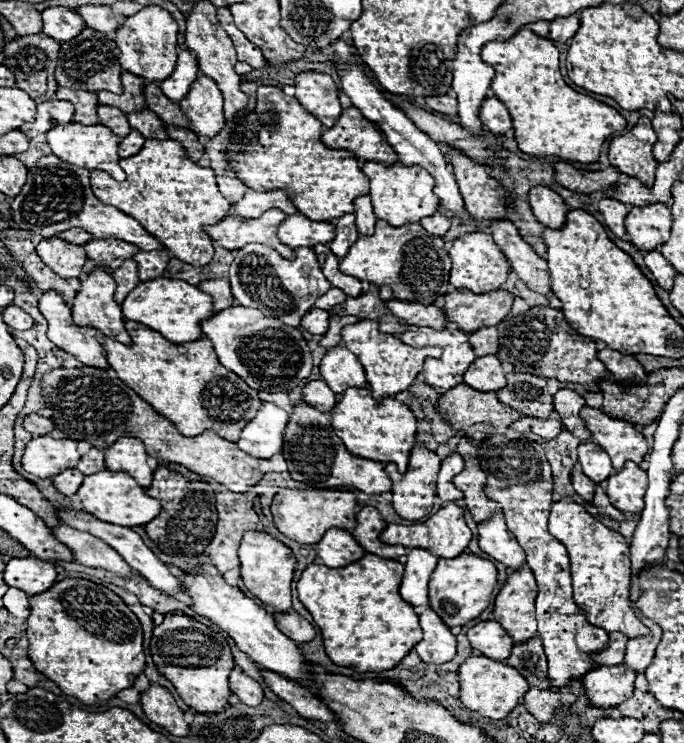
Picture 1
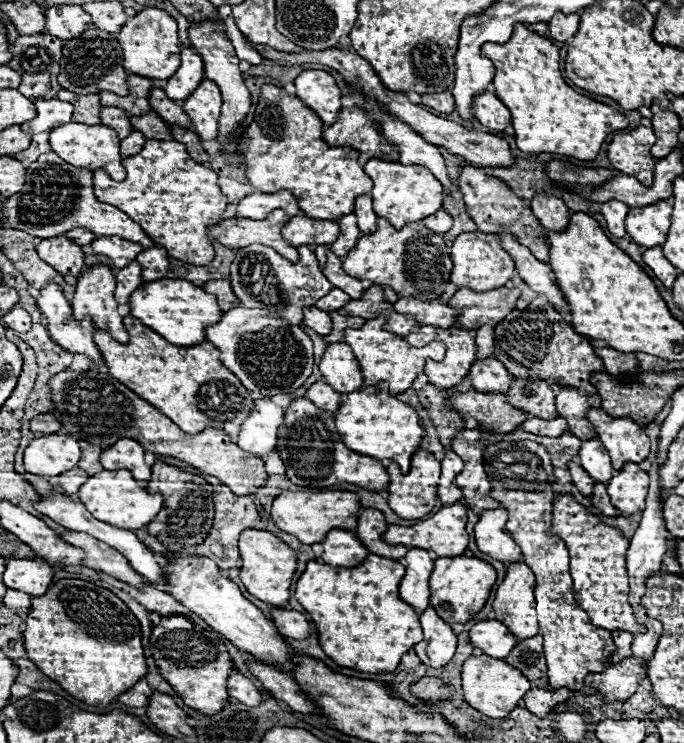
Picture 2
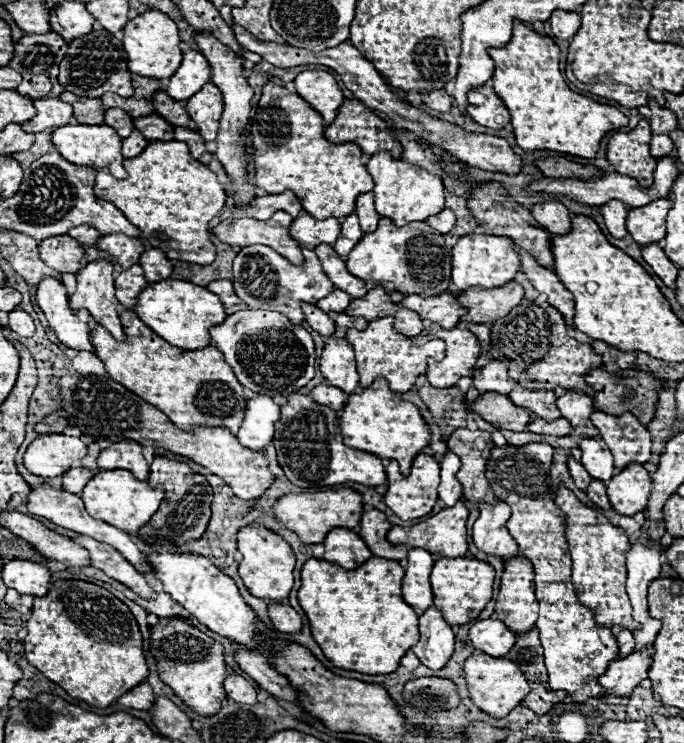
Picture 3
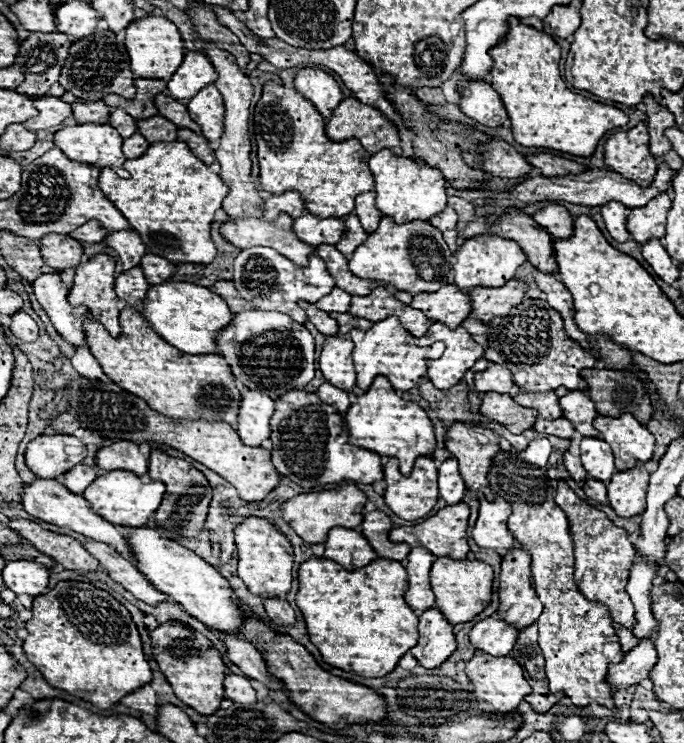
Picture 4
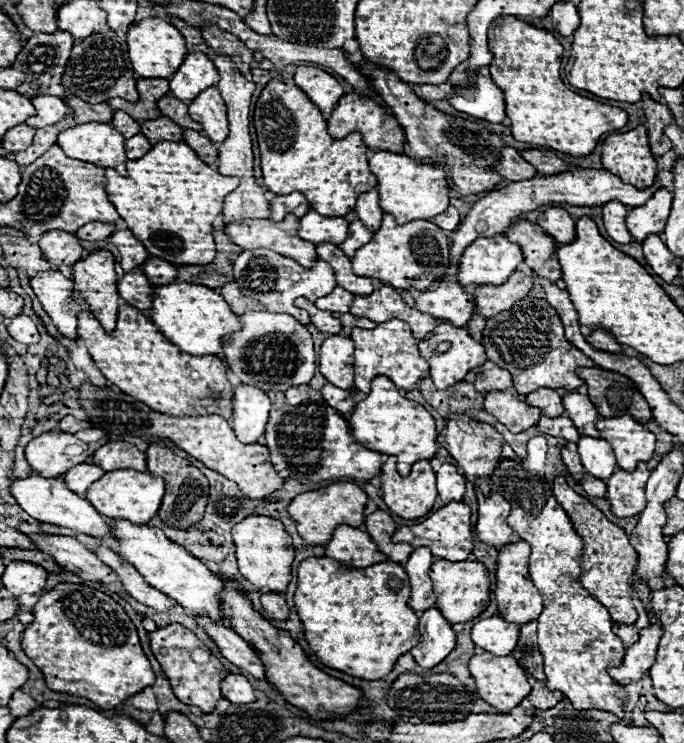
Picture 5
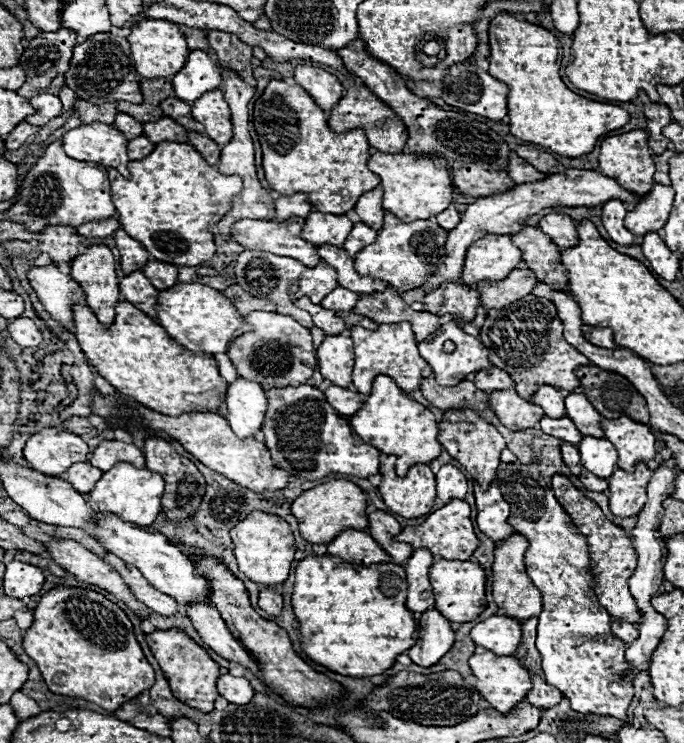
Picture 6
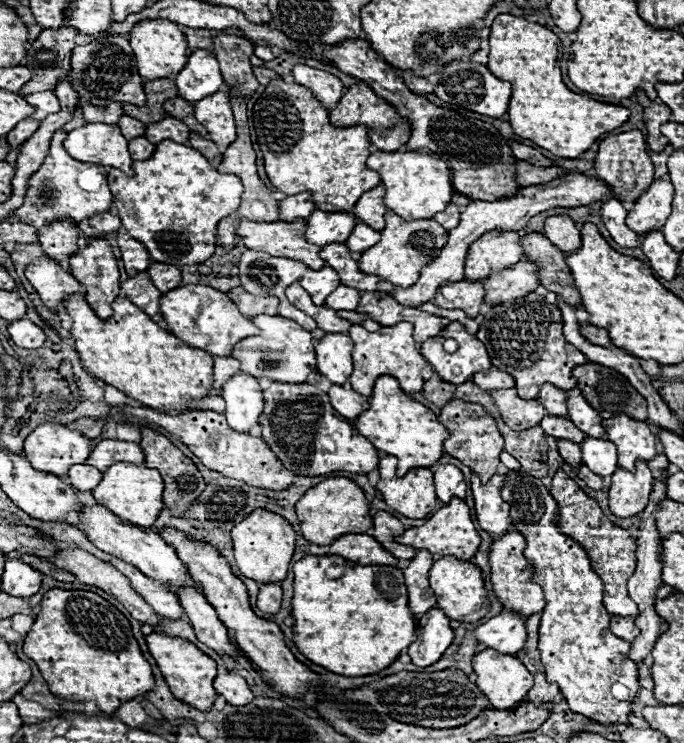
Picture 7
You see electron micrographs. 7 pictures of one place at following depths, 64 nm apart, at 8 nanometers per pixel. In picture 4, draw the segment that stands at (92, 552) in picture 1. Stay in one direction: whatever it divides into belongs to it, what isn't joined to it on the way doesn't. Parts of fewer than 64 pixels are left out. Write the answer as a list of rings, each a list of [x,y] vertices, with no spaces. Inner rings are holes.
[[[86,542],[84,548],[98,558],[98,562],[102,564],[102,568],[108,572],[108,576],[114,582],[120,582],[128,592],[132,592],[138,600],[150,604],[150,606],[158,606],[160,602],[168,600],[174,602],[170,596],[158,592],[134,566],[132,562],[128,562],[126,558],[122,558],[114,548],[102,544],[102,542]]]

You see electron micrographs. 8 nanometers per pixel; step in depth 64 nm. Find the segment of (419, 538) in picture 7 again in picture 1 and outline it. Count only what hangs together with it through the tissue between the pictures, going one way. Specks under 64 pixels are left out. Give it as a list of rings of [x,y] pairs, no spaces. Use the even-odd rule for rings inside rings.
[[[448,504],[448,506],[440,508],[432,518],[428,518],[422,524],[414,524],[414,526],[388,524],[386,530],[380,534],[380,540],[386,544],[400,544],[406,548],[422,548],[422,550],[428,550],[440,558],[454,558],[454,556],[462,554],[466,550],[470,538],[472,538],[472,532],[466,526],[464,510],[458,504]]]

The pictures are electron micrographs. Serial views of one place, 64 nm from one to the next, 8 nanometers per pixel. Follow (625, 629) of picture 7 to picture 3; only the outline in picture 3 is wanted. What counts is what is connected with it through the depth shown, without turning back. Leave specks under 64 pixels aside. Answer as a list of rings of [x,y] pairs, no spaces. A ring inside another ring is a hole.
[[[614,626],[612,628],[616,640],[618,640],[618,646],[620,646],[620,656],[624,658],[626,654],[630,654],[634,650],[634,638],[632,638],[632,632],[630,630],[622,630],[622,626]]]

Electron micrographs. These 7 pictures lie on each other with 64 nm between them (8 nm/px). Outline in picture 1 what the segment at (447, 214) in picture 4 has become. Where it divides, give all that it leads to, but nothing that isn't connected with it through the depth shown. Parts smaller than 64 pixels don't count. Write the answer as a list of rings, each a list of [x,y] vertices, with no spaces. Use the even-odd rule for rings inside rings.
[[[436,212],[434,216],[430,218],[422,218],[420,224],[430,232],[430,234],[436,234],[436,236],[444,236],[450,228],[450,218],[444,216],[442,212]]]

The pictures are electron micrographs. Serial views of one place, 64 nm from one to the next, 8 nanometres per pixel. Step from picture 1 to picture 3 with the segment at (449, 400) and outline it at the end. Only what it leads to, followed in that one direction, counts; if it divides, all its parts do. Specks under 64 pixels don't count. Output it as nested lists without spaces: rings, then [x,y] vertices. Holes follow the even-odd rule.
[[[504,394],[480,396],[474,402],[472,410],[478,412],[490,424],[502,424],[504,430],[512,430],[512,432],[526,430],[526,422],[532,420],[532,412],[530,410],[514,406],[510,402],[510,398],[504,396]]]

